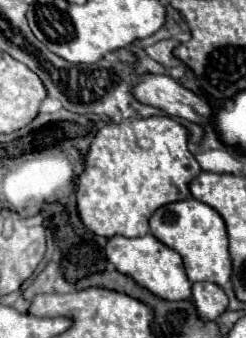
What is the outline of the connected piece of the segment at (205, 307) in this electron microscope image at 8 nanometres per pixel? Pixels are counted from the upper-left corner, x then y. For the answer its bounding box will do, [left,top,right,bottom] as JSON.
[193,282,227,320]

